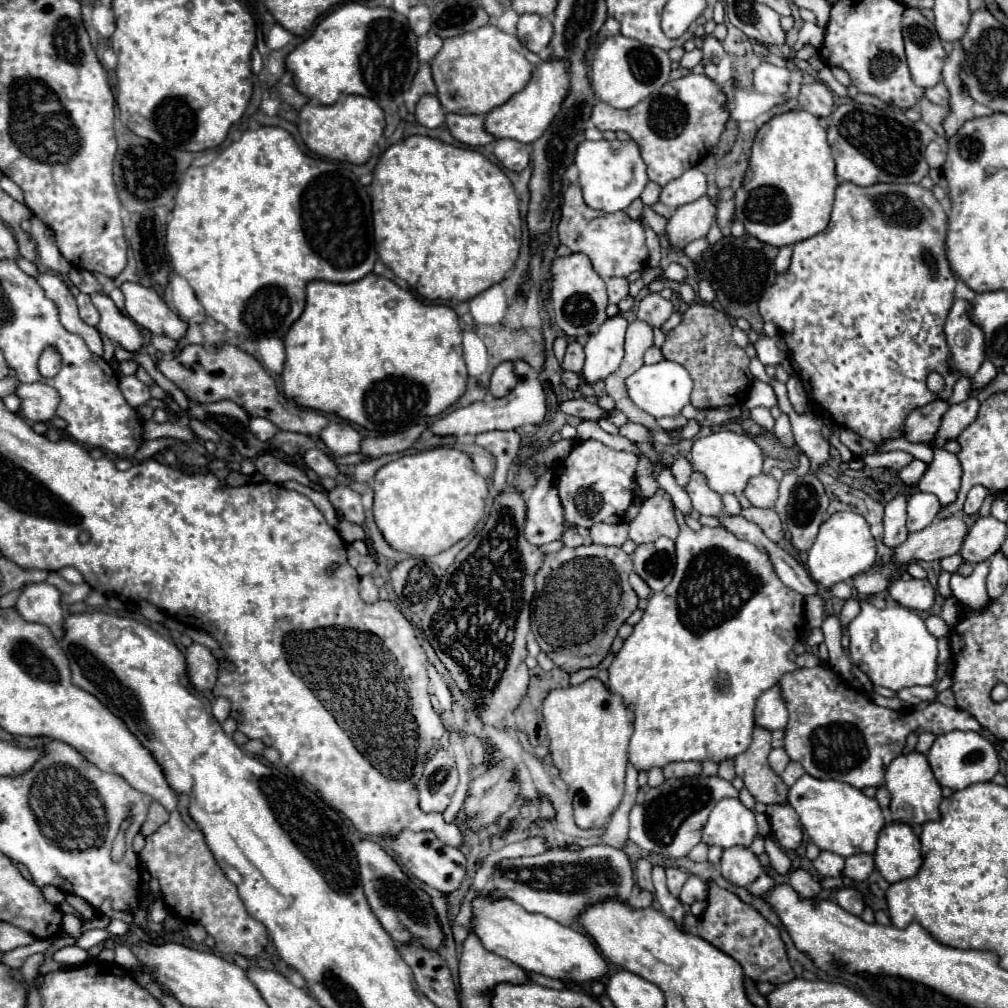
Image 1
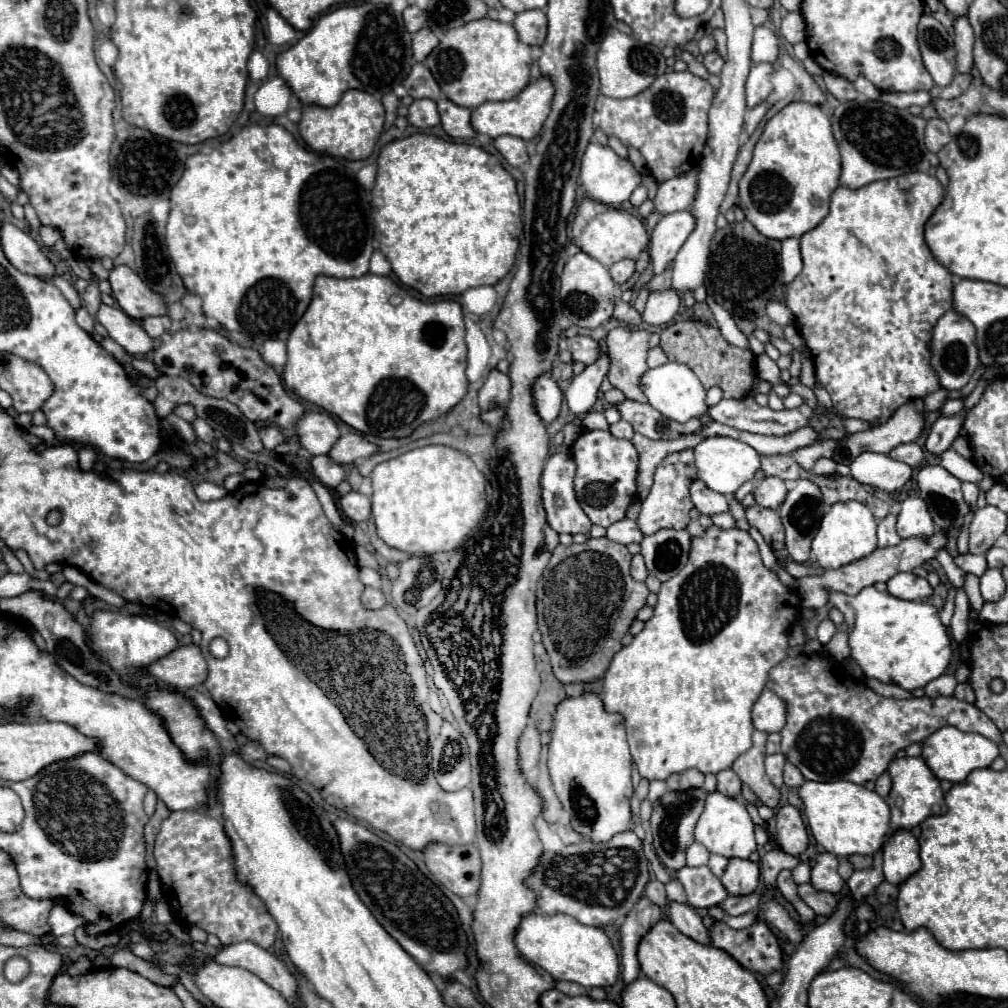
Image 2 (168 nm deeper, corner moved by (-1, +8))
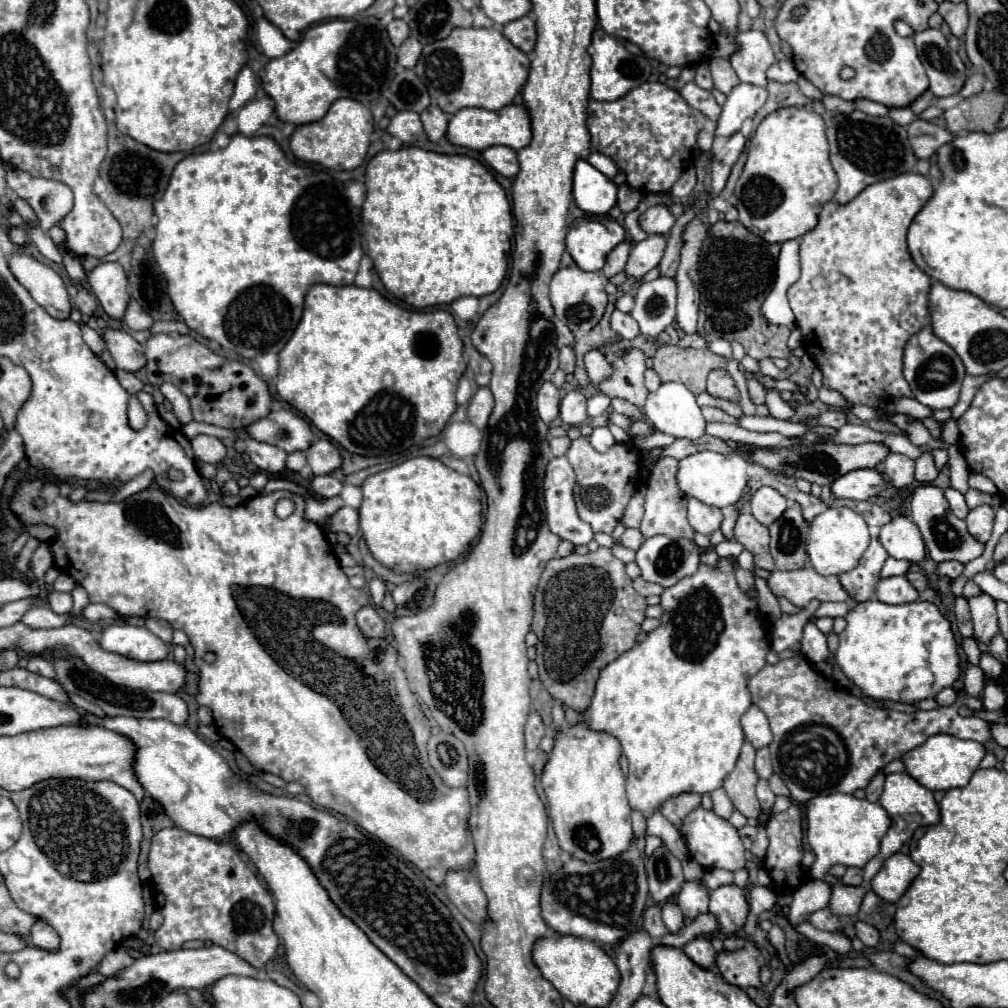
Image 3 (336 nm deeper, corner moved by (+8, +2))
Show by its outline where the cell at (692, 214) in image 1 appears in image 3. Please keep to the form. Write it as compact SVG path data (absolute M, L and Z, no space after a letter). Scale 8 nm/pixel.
M649 235L645 241L637 243L635 249L629 253L629 261L625 265L627 277L633 277L637 281L643 279L663 257L667 239L663 235Z

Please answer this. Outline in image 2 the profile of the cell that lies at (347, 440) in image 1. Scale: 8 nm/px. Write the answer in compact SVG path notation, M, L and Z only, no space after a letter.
M310 411L296 423L296 435L310 451L310 455L326 455L338 441L340 429L326 411Z

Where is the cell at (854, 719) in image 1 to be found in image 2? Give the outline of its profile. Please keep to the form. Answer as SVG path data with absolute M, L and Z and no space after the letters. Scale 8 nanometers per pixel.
M802 653L794 659L788 657L770 669L766 687L788 705L782 753L806 779L846 779L860 785L876 781L900 749L924 741L944 725L980 733L994 743L1002 741L998 727L972 703L956 697L886 699L866 685L844 679L844 671L840 667L842 665L826 653Z

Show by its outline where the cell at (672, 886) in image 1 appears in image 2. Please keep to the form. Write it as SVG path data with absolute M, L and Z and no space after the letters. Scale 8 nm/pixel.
M672 875L672 879L666 883L666 893L670 901L678 901L678 903L686 903L686 893L682 891L682 883L678 883L678 879Z

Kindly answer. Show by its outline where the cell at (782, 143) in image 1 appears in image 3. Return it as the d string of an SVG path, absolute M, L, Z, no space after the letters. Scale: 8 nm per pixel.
M797 107L769 113L747 141L747 163L735 187L739 221L769 243L785 243L817 225L823 203L831 201L835 191L837 175L829 161L823 117Z

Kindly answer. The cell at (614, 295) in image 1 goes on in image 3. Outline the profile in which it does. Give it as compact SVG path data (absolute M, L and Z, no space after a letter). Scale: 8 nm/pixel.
M623 241L621 245L617 245L617 249L613 249L613 251L607 255L607 263L605 263L605 267L603 267L603 275L605 275L607 279L613 277L615 273L621 273L621 271L625 269L629 251L631 251L631 241Z

